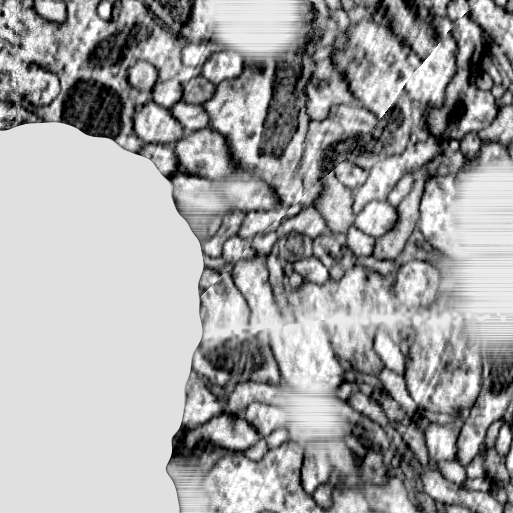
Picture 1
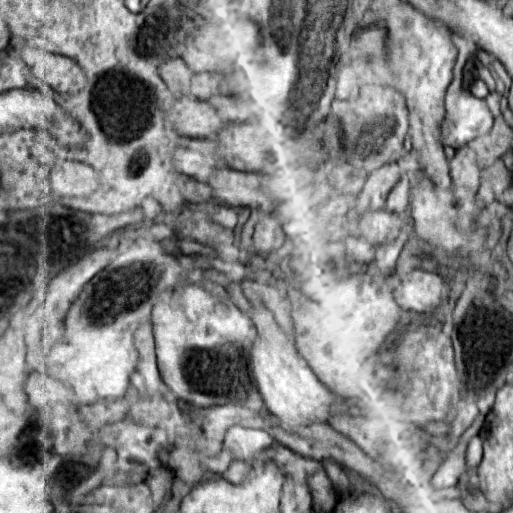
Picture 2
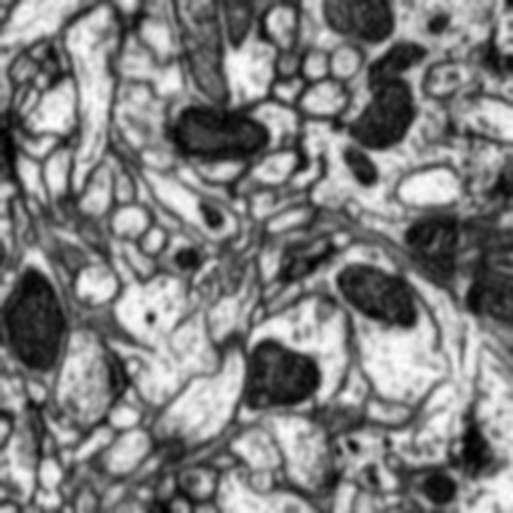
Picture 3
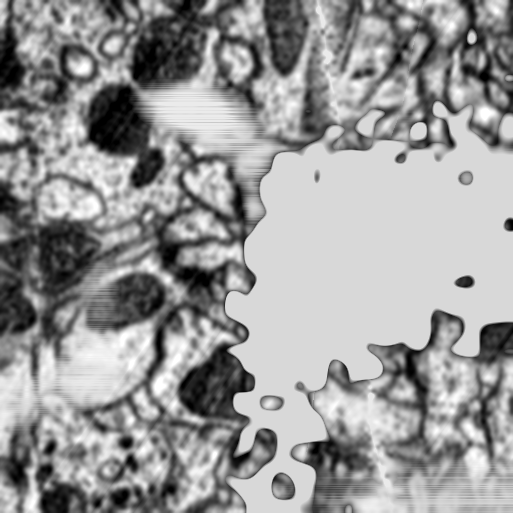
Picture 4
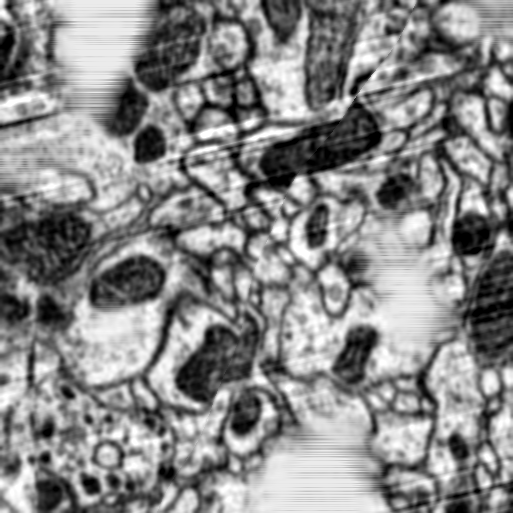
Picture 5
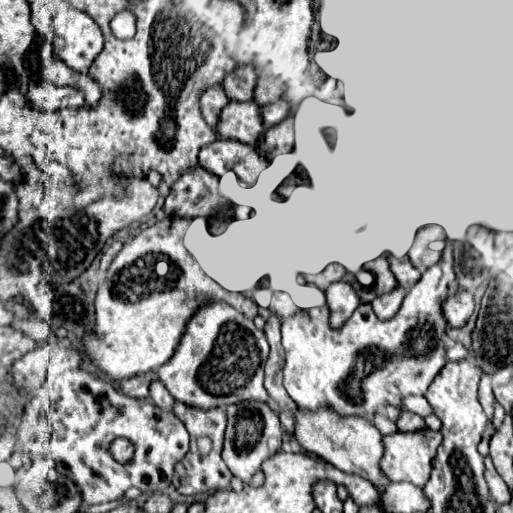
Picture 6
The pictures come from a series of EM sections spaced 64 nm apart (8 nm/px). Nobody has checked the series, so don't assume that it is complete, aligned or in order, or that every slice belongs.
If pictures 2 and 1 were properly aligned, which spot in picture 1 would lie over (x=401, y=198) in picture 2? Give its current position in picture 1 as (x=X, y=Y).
(x=406, y=190)

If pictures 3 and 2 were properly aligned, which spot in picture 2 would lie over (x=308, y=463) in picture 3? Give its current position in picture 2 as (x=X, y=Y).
(x=195, y=456)

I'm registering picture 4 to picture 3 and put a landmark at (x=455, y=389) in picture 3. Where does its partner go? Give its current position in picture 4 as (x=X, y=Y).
(x=42, y=402)

